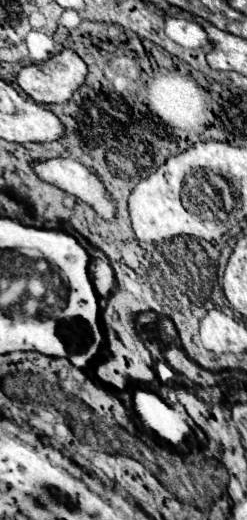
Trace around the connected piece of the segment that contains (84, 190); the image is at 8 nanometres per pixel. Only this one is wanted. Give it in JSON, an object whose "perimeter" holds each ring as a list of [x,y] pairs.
{"perimeter":[[[62,157],[44,161],[40,159],[32,161],[32,169],[42,181],[56,185],[58,189],[88,203],[104,221],[112,223],[112,219],[116,217],[118,207],[110,193],[106,191],[102,179],[94,175],[88,167],[84,167],[80,161]]]}

